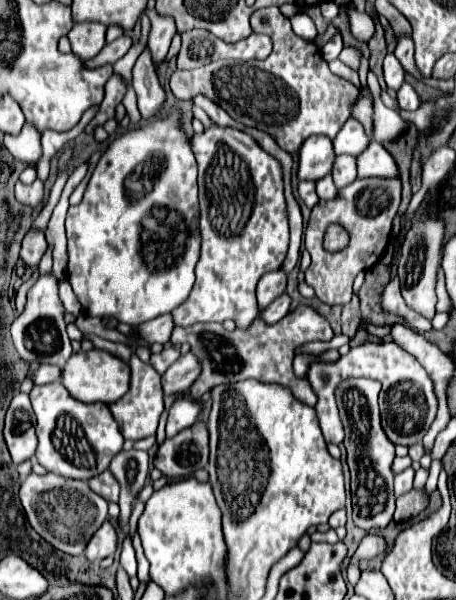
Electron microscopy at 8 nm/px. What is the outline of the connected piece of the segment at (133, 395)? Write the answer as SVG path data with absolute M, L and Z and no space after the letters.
M137 354L131 356L129 360L129 368L131 368L131 380L129 380L129 390L123 398L119 398L117 402L109 404L109 410L115 418L115 422L121 428L123 438L127 440L141 440L147 436L153 436L159 424L159 416L163 412L163 388L161 388L161 376L157 374L157 370L151 364L145 364L137 358Z

